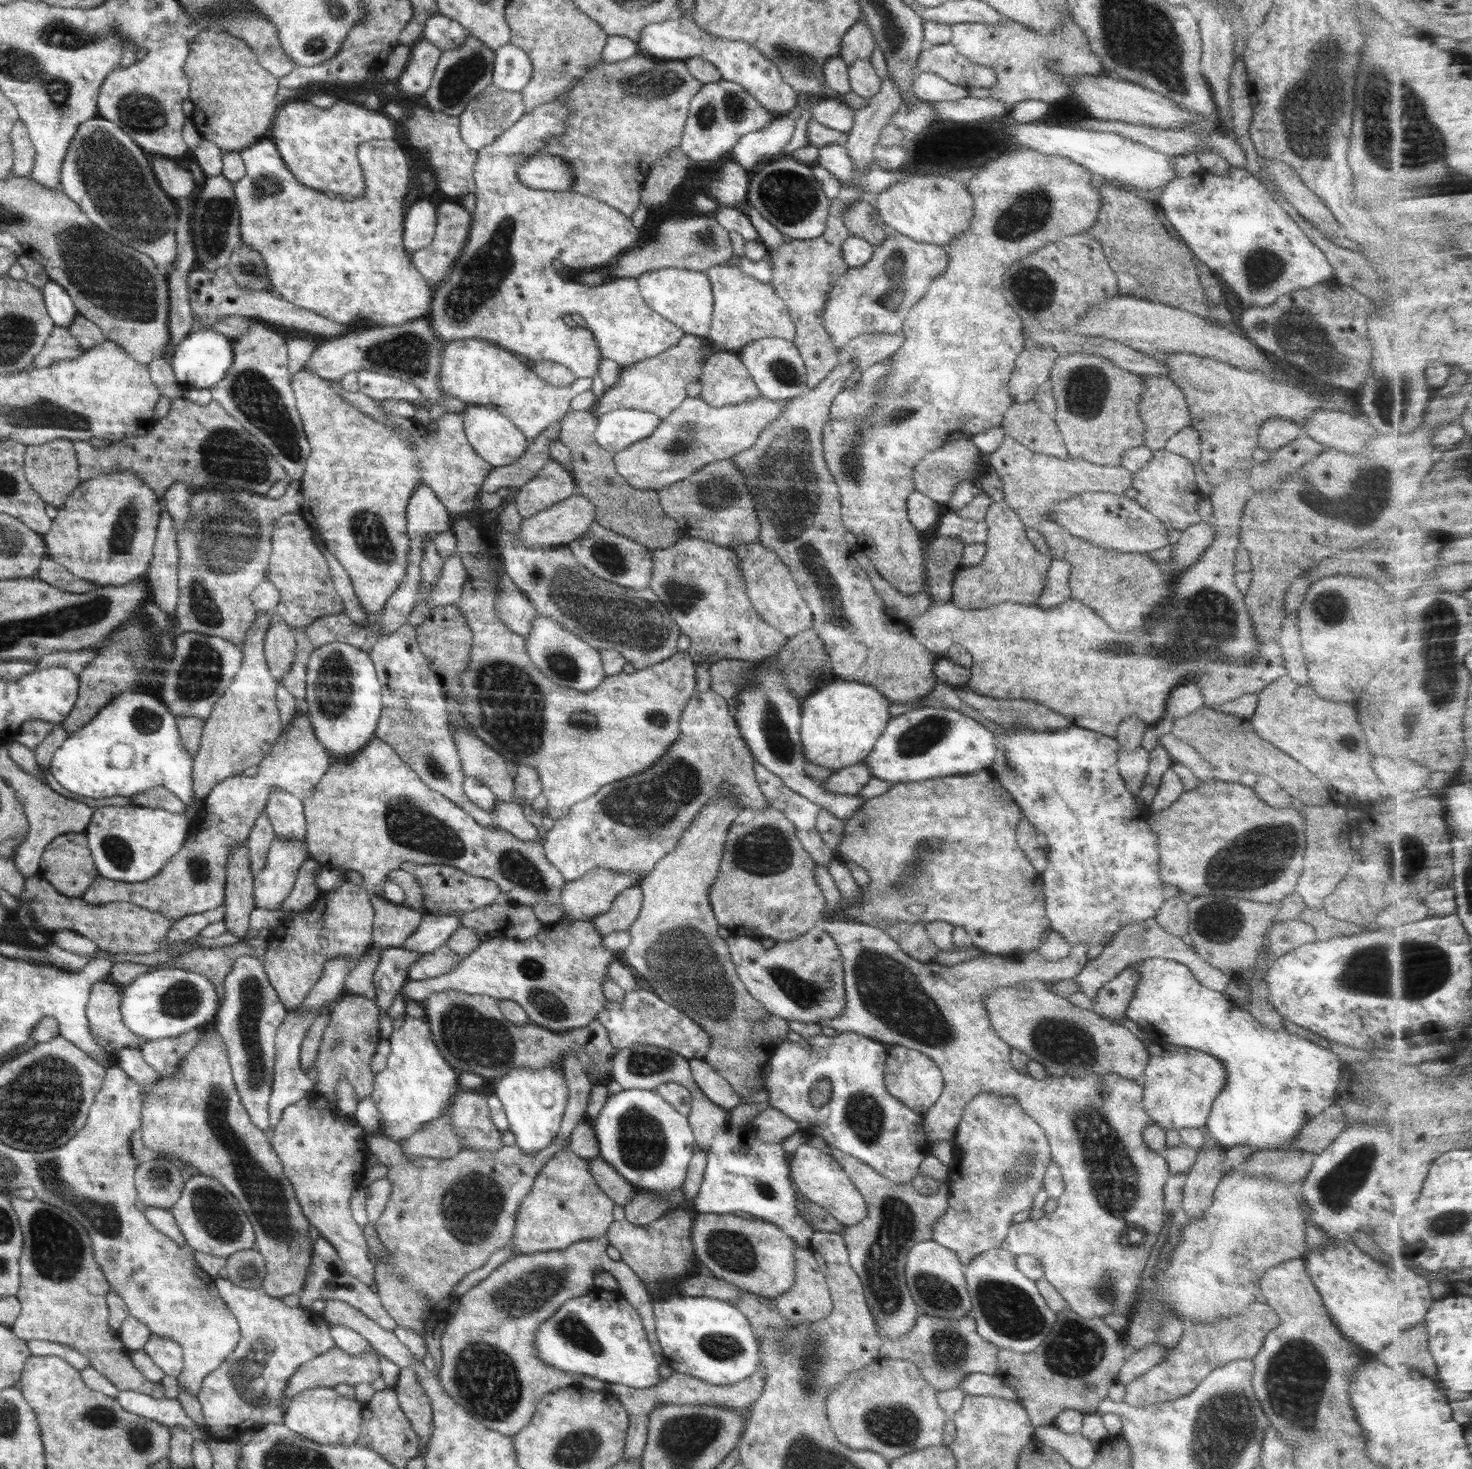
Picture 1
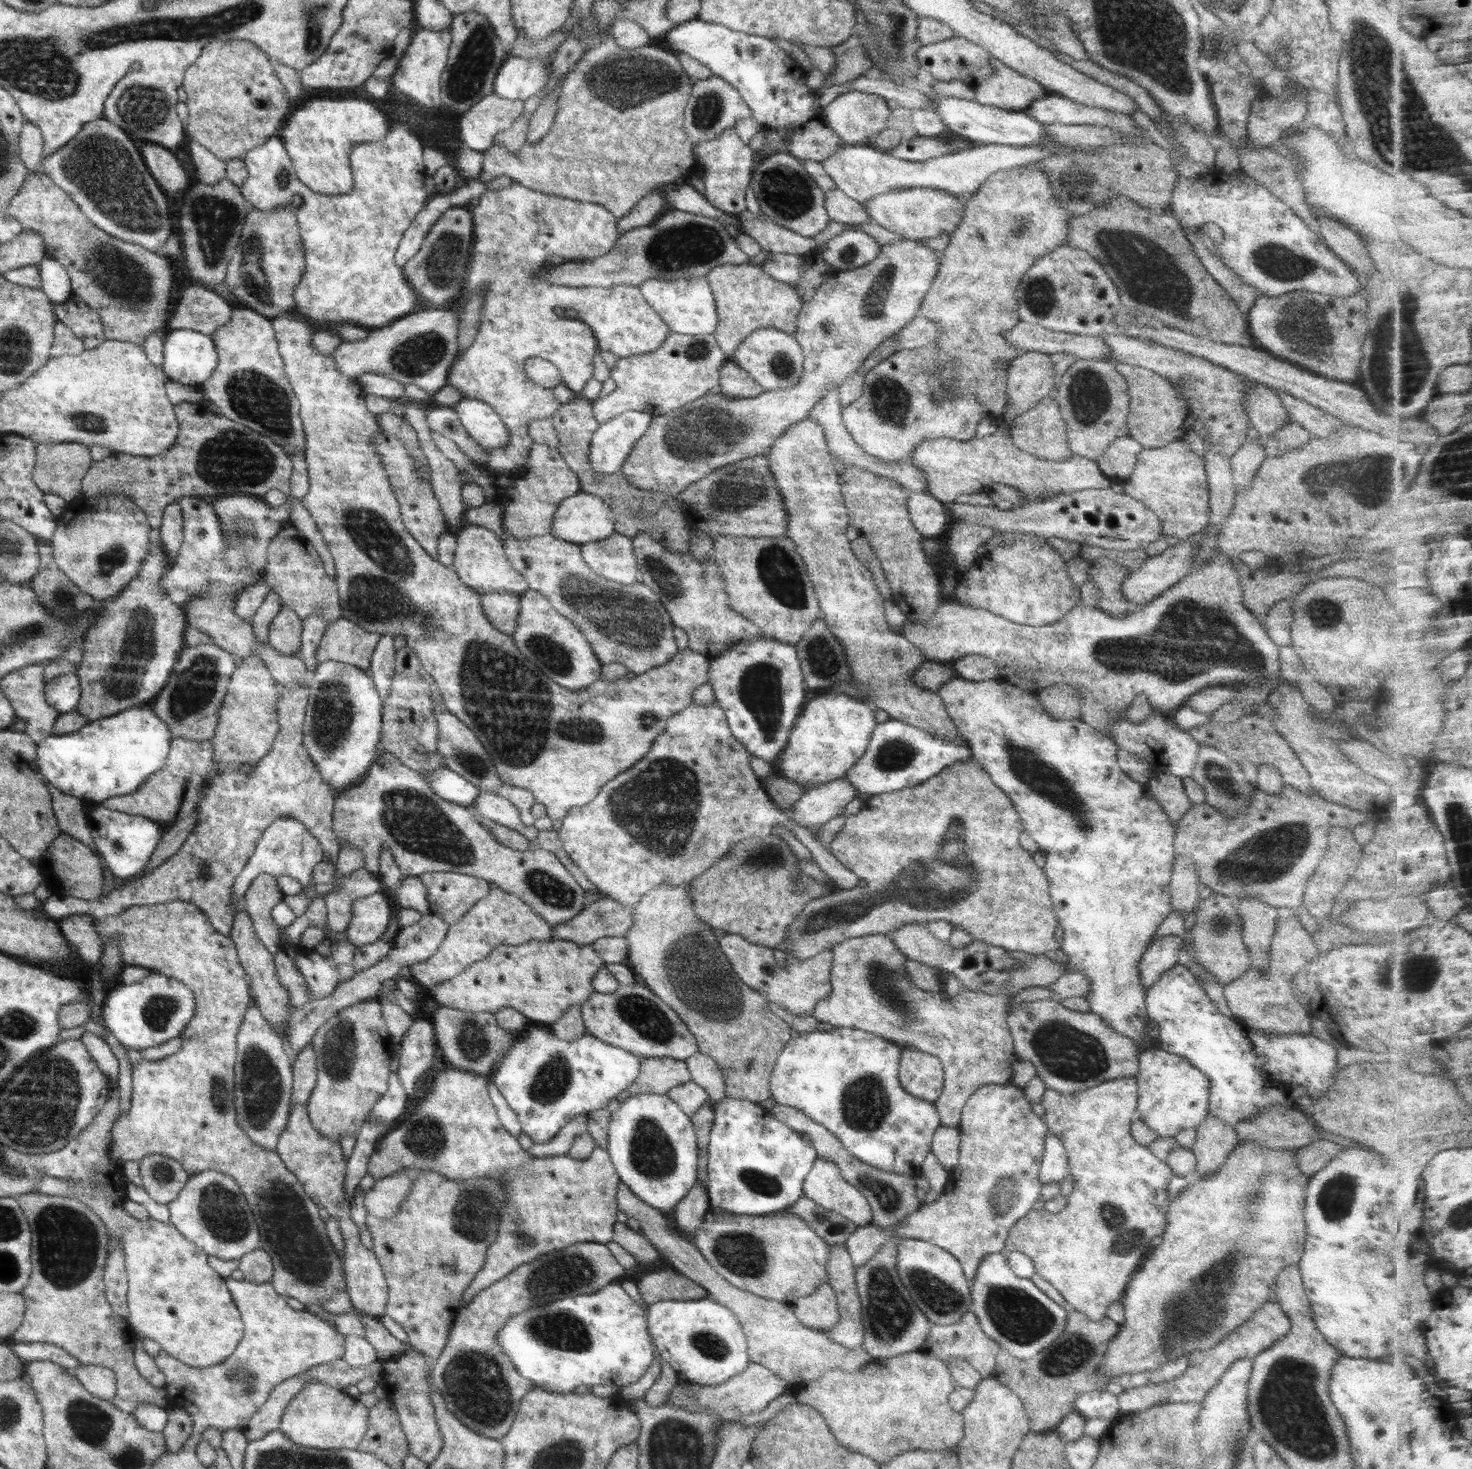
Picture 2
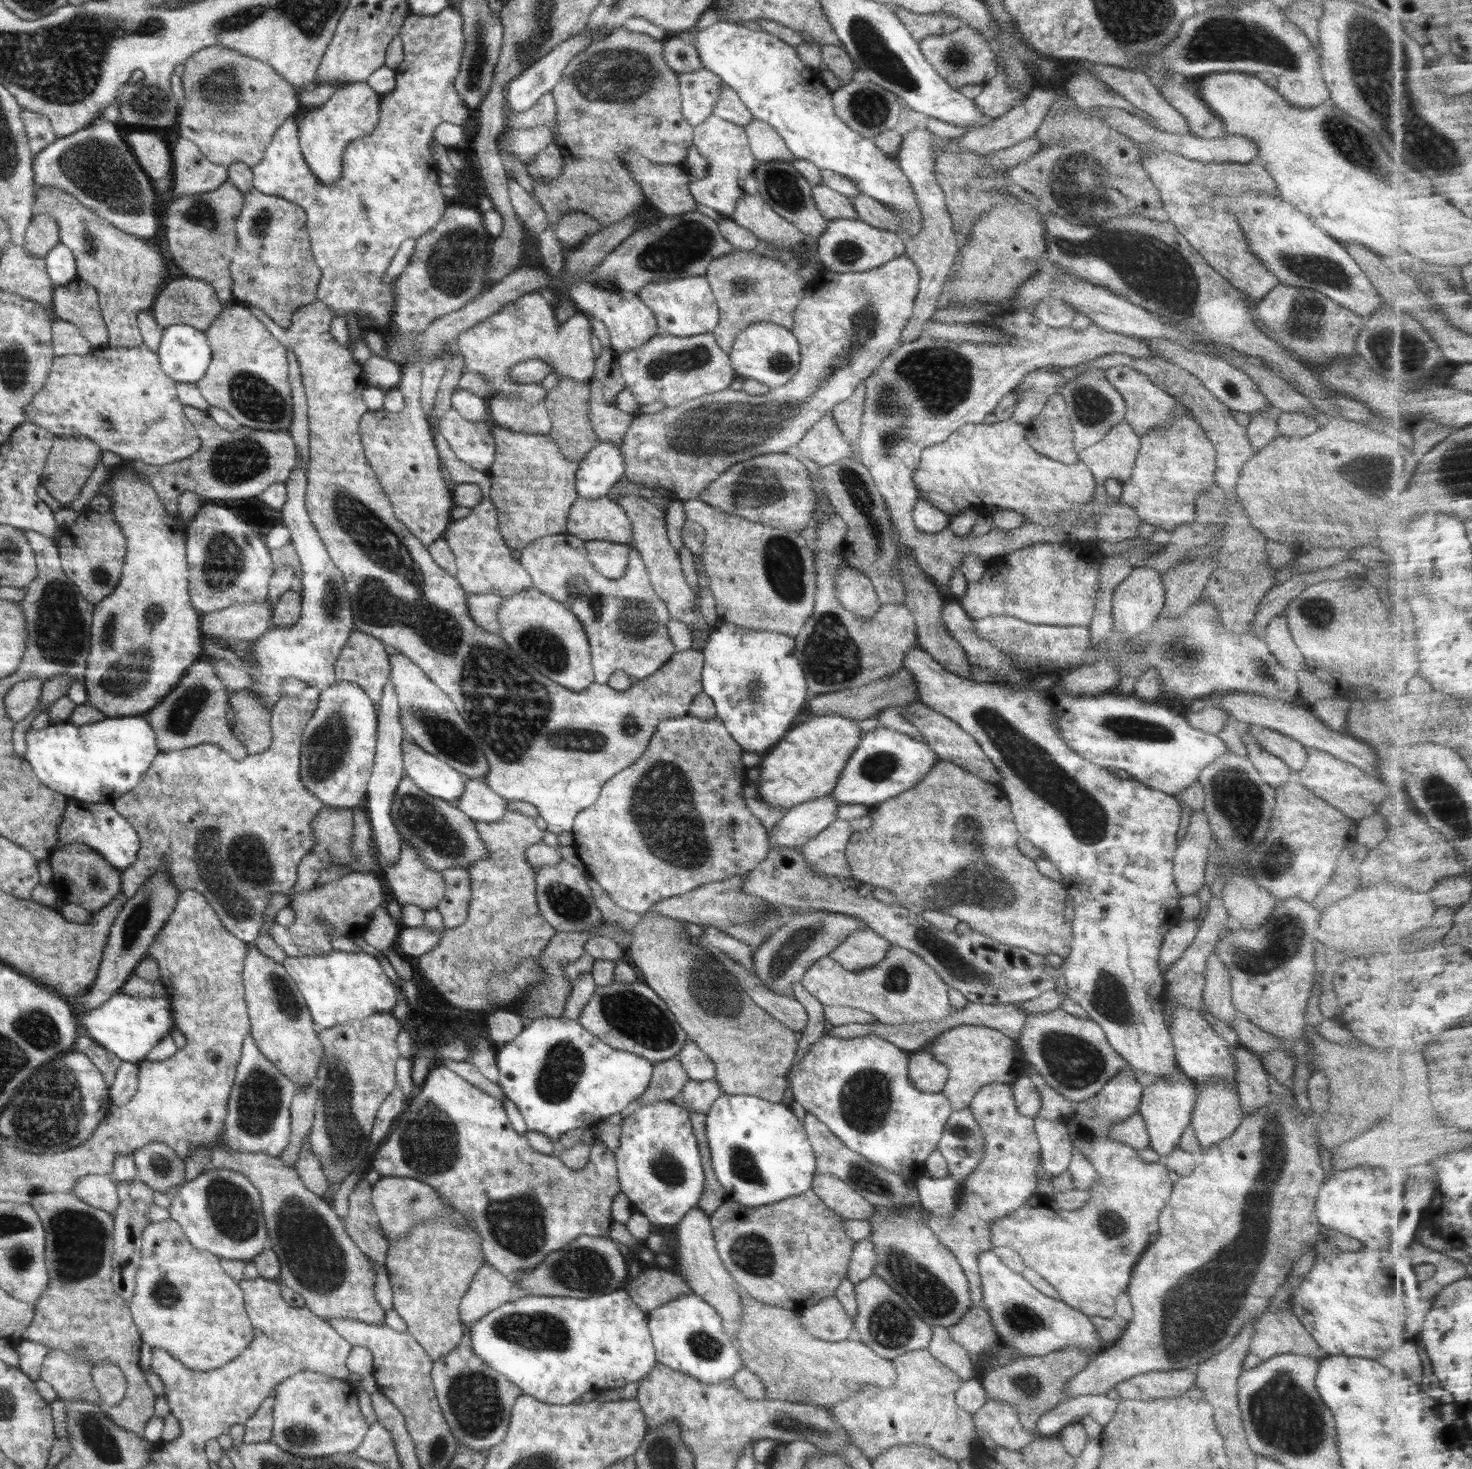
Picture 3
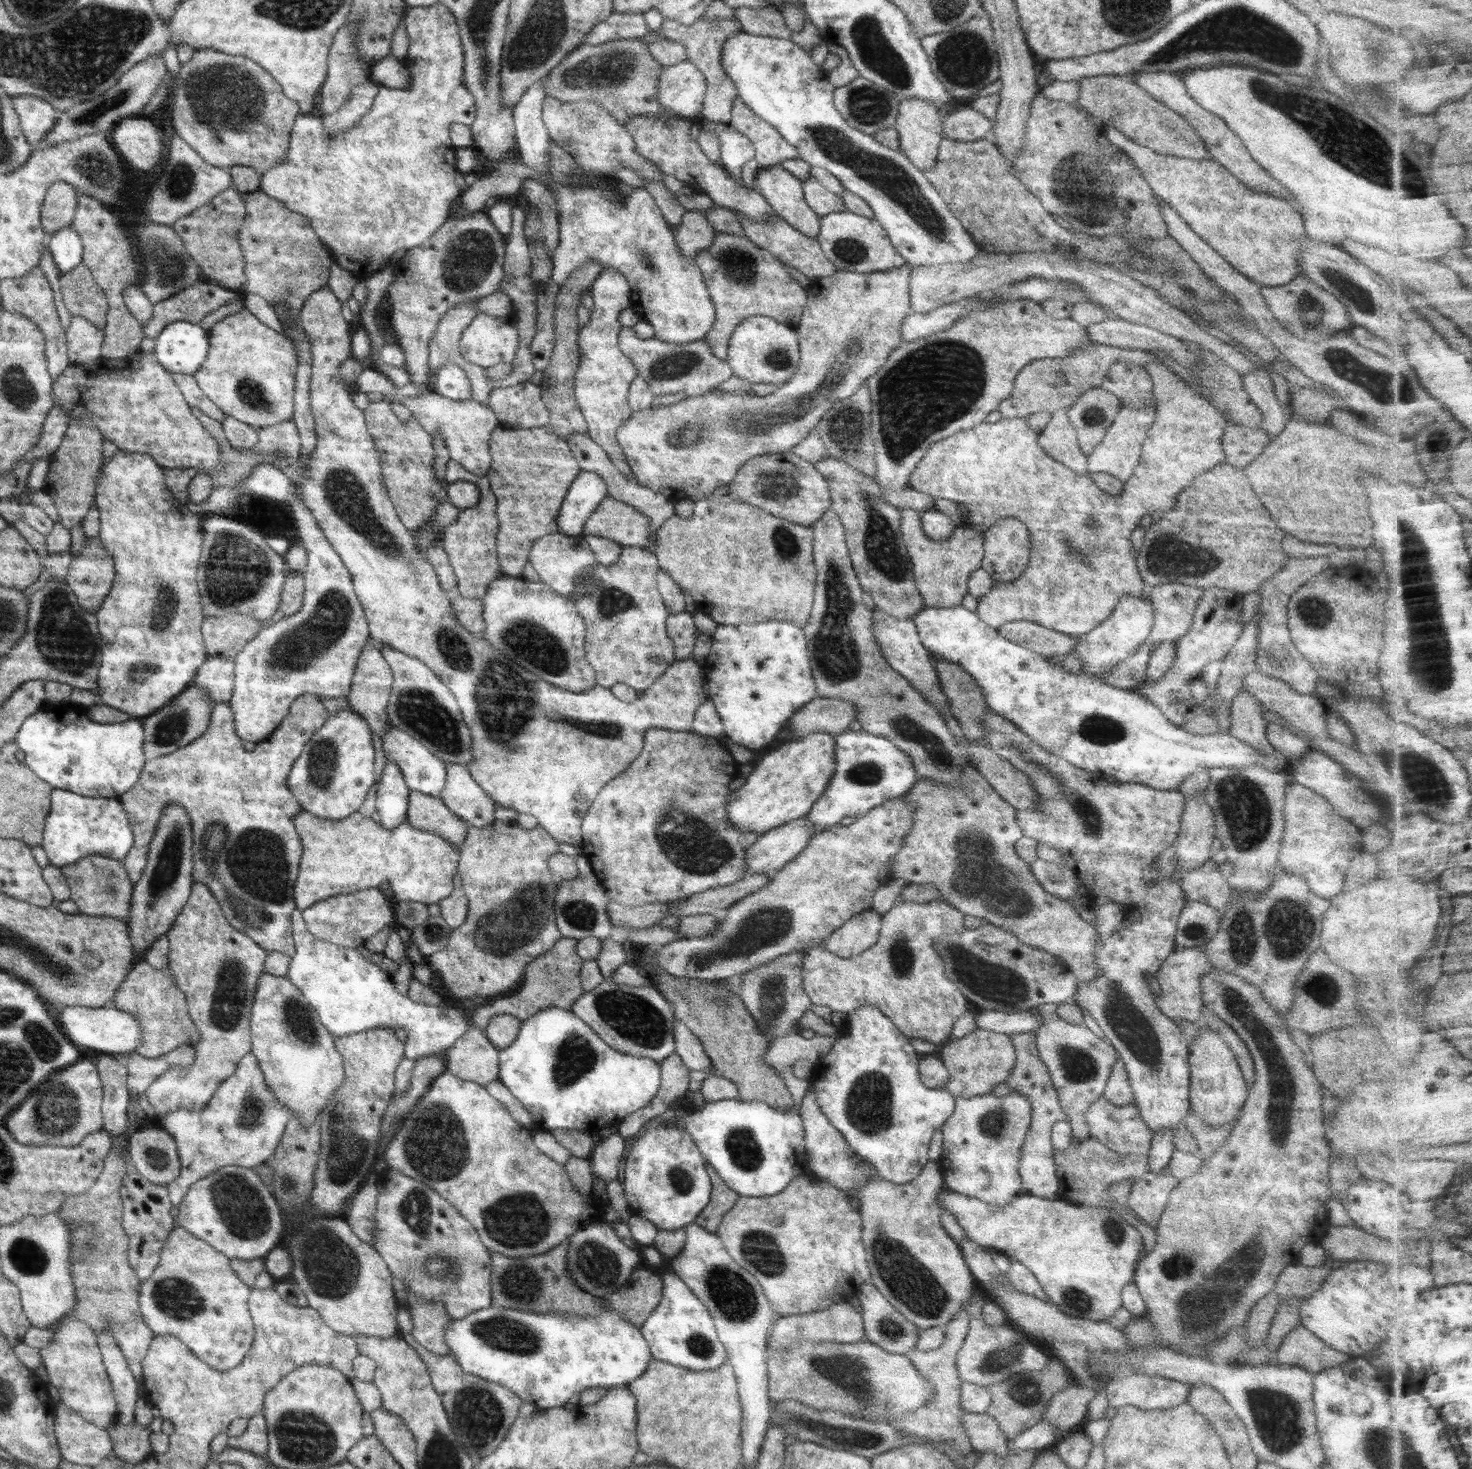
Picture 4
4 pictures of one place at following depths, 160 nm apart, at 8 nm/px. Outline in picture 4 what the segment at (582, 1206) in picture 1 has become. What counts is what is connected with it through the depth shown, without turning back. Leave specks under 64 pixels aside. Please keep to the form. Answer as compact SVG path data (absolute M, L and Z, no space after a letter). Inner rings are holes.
M446 1070L436 1079L432 1080L429 1089L422 1096L422 1099L413 1107L411 1112L402 1120L402 1128L389 1142L384 1152L384 1160L387 1162L387 1170L396 1170L401 1174L406 1174L410 1178L417 1179L430 1188L433 1188L442 1198L445 1198L450 1204L475 1228L479 1234L480 1240L484 1246L492 1252L503 1254L508 1258L531 1257L547 1253L553 1246L560 1244L562 1241L570 1238L578 1229L602 1221L603 1209L600 1201L593 1192L590 1196L581 1194L579 1190L574 1188L569 1175L564 1167L545 1154L542 1154L533 1141L533 1128L529 1128L518 1123L507 1111L505 1106L495 1100L486 1087L475 1082L468 1081L451 1074ZM617 1132L602 1139L598 1151L592 1153L590 1166L591 1174L595 1174L604 1184L612 1180L618 1180L618 1166L620 1158L624 1154L626 1139Z

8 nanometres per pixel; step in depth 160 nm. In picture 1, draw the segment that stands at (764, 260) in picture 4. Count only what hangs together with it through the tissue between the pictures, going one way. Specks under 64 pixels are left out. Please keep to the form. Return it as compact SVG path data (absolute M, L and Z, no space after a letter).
M714 265L705 270L711 282L713 290L713 315L710 330L706 336L707 340L714 343L716 351L727 351L737 354L750 341L760 338L778 337L786 340L794 340L796 325L792 322L790 311L784 301L774 292L770 283L763 283L747 274L738 267L730 265Z

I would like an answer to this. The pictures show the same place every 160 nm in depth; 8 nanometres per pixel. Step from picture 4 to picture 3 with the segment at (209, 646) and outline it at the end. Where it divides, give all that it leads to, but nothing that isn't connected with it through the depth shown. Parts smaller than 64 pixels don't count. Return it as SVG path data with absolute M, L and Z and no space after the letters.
M261 602L250 604L234 603L232 606L200 615L202 636L215 638L222 646L233 640L256 640L262 636L266 629L271 628L273 611Z

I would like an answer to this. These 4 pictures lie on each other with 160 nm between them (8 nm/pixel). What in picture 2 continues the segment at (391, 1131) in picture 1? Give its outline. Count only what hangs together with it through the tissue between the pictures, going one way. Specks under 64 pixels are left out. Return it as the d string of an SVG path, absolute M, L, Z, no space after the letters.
M414 1017L404 1039L400 1040L402 1050L396 1067L408 1102L414 1096L416 1082L434 1065L436 1044L432 1022Z

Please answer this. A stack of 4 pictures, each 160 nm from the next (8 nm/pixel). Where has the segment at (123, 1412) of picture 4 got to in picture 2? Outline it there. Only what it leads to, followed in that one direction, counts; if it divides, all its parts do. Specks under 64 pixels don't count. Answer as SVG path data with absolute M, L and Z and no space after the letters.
M80 1363L71 1371L90 1394L102 1400L111 1401L114 1398L116 1377L109 1368Z

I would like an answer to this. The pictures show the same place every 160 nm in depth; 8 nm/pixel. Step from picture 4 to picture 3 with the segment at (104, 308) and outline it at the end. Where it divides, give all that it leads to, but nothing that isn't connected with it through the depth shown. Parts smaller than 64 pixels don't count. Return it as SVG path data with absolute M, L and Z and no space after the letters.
M80 277L55 288L53 311L58 319L74 324L94 348L108 346L109 333L101 315L97 290Z

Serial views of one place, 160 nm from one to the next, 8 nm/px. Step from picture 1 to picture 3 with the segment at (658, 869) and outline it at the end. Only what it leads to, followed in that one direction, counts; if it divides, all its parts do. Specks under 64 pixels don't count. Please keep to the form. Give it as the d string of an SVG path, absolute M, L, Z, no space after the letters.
M651 908L642 914L642 921L628 937L630 943L626 956L634 965L639 982L646 983L667 1004L676 1022L685 1030L688 1039L694 1042L714 1062L716 1081L723 1094L746 1095L772 1103L782 1103L786 1092L788 1071L798 1050L794 1031L776 1020L769 1012L758 1006L744 992L742 985L730 974L717 956L703 948L704 943L691 942L682 920L674 920L653 912Z

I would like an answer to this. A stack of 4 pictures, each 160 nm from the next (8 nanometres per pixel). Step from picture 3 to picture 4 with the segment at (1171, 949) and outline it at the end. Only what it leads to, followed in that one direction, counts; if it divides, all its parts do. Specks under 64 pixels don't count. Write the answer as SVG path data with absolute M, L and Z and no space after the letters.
M1186 900L1179 914L1176 949L1190 949L1212 940L1220 930L1221 916L1203 900Z

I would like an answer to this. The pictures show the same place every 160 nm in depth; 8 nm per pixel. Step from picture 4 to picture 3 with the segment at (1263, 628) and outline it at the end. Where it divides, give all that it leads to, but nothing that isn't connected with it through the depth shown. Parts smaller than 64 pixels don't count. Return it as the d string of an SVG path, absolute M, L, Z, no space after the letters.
M1285 614L1275 617L1266 626L1263 635L1270 652L1282 666L1285 666L1295 674L1306 667L1305 658L1301 650L1297 647L1297 644L1292 642L1293 638L1290 636Z

